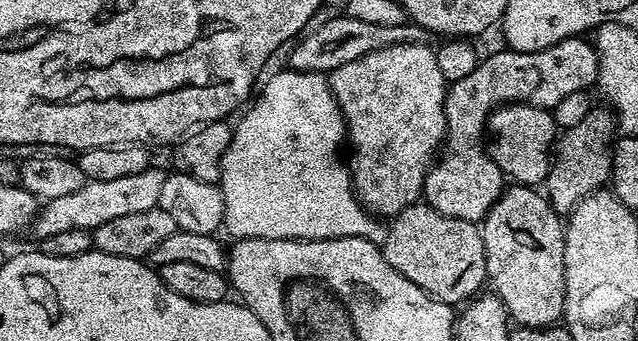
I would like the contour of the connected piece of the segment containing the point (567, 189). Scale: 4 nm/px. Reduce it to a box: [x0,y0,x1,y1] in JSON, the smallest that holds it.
[544,107,616,214]

